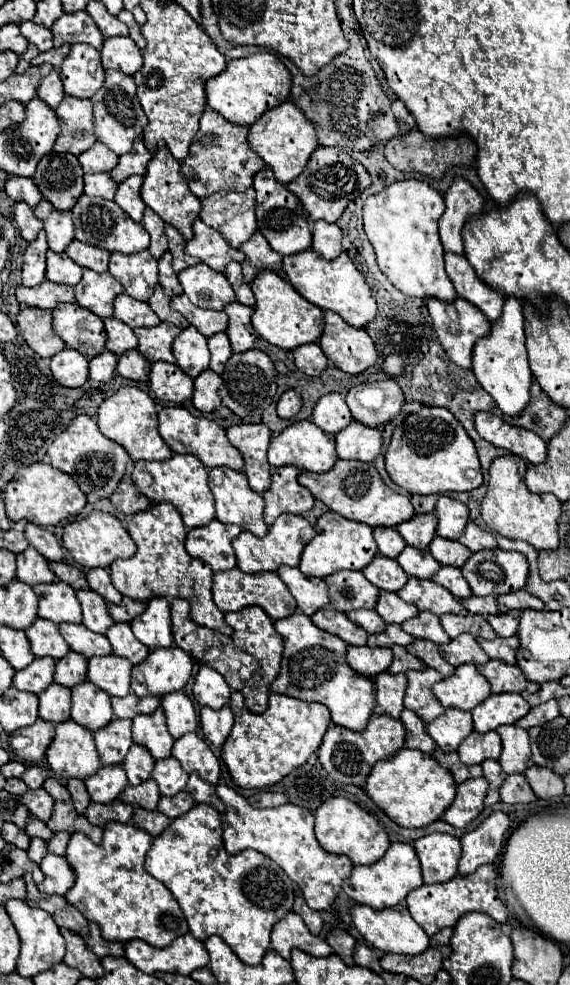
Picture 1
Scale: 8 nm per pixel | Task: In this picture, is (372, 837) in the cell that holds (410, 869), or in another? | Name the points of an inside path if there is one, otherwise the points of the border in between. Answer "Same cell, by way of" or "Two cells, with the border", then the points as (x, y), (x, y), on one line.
Two cells, with the border (354, 865), (367, 866), (375, 863), (375, 861), (378, 861), (385, 855), (390, 847), (390, 843)

